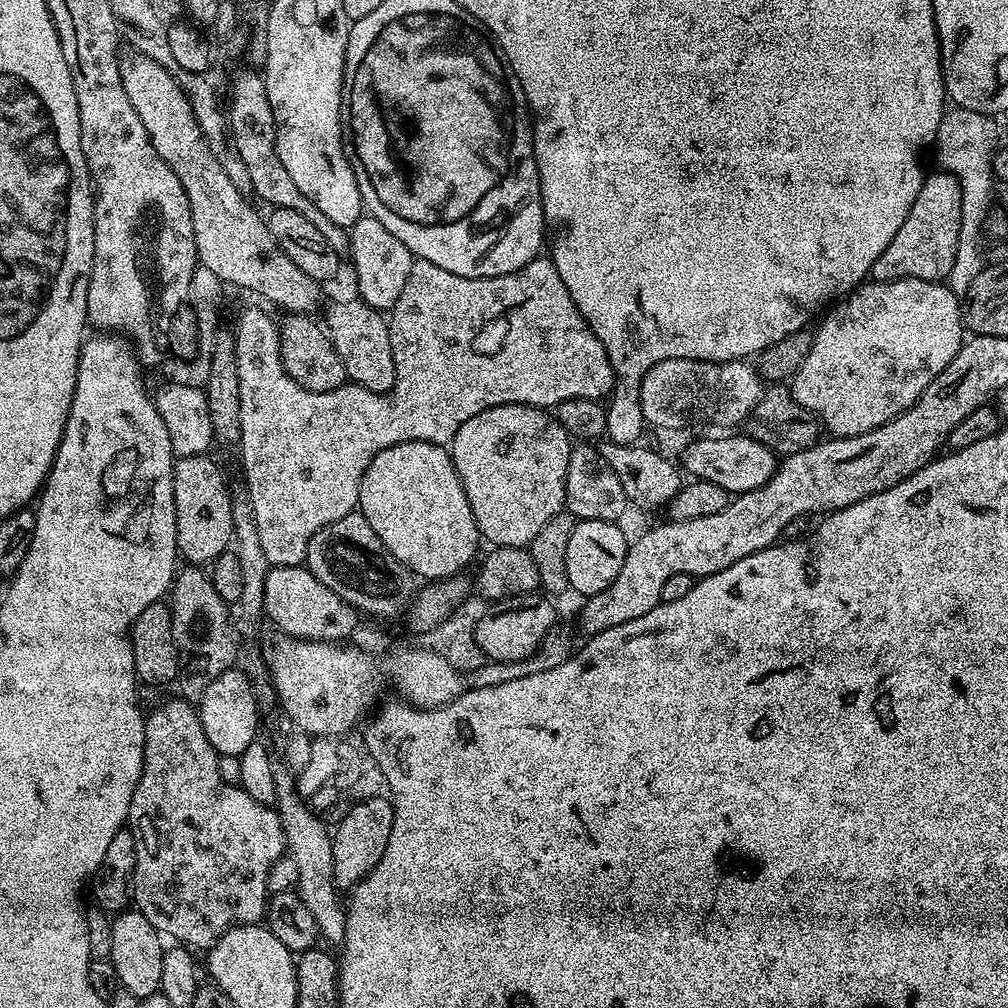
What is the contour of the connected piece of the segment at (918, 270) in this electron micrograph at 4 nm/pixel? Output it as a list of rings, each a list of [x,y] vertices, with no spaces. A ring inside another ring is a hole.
[[[941,170],[929,171],[922,182],[922,190],[918,190],[918,198],[914,198],[914,206],[910,206],[910,214],[906,214],[906,222],[898,229],[898,234],[890,241],[890,246],[878,254],[878,262],[874,262],[870,273],[871,279],[878,284],[895,280],[935,280],[947,281],[950,268],[955,262],[955,251],[958,250],[959,227],[962,226],[962,186],[954,174]]]

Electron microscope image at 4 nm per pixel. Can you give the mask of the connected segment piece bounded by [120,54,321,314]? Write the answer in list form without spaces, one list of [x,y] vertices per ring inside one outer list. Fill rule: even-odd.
[[[139,54],[121,59],[120,77],[122,78],[122,90],[126,90],[126,98],[130,98],[130,106],[134,106],[134,114],[146,126],[146,134],[158,150],[162,162],[178,174],[178,182],[182,182],[182,190],[186,190],[186,198],[190,202],[190,214],[194,222],[194,242],[199,263],[212,270],[225,285],[233,284],[236,288],[245,288],[272,304],[277,304],[288,314],[312,314],[312,311],[320,304],[321,285],[314,278],[302,274],[290,258],[276,245],[270,234],[268,225],[263,215],[259,216],[250,205],[247,204],[245,193],[230,182],[230,174],[222,170],[222,162],[214,158],[214,150],[206,142],[198,122],[194,118],[194,110],[186,98],[186,94],[180,89],[180,83],[169,69],[158,66],[154,58],[146,58]]]

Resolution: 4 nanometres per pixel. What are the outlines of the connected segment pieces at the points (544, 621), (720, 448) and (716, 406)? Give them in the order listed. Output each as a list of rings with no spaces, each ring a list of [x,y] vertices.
[[[540,594],[531,596],[515,596],[505,600],[497,600],[476,620],[476,641],[482,646],[485,657],[489,661],[501,660],[510,662],[518,658],[536,655],[536,647],[542,638],[557,623],[558,616],[552,609],[553,601]]]
[[[746,434],[716,436],[713,440],[696,440],[685,450],[684,464],[682,463],[683,471],[689,477],[714,482],[714,486],[722,486],[722,490],[729,494],[758,490],[758,486],[762,486],[776,473],[777,467],[777,453],[762,446],[762,442],[751,440]]]
[[[670,358],[666,362],[658,362],[651,368],[642,378],[642,386],[640,387],[640,402],[638,411],[644,416],[645,425],[656,428],[688,428],[691,424],[740,424],[743,425],[747,421],[748,416],[754,410],[754,406],[760,401],[762,391],[762,381],[760,373],[748,360],[731,360],[730,362],[710,362],[709,360],[691,360],[690,358]]]

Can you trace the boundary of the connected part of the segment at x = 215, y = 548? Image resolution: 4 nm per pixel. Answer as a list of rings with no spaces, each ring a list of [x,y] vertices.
[[[211,455],[182,457],[172,466],[174,478],[174,510],[176,511],[176,550],[189,565],[204,566],[229,551],[233,543],[232,496],[224,481],[224,472],[211,460]]]

